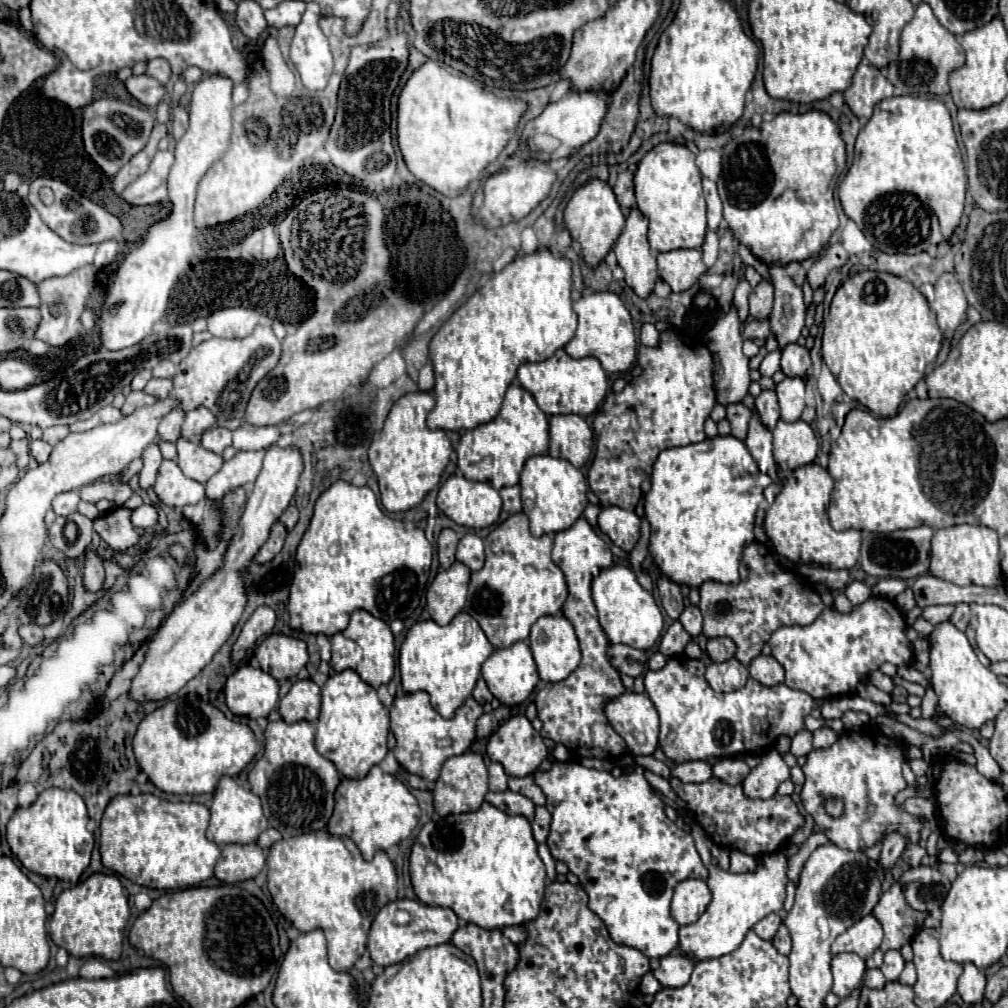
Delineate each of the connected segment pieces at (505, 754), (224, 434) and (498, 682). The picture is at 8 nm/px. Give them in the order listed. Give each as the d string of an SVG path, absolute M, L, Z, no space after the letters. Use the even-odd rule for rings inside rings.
M514 715L506 723L502 723L500 729L496 733L492 733L492 737L488 739L486 753L488 753L490 761L500 763L504 767L506 775L510 775L510 777L532 775L548 755L554 755L554 759L558 759L558 761L570 759L568 749L548 749L544 745L544 739L540 737L540 733L534 731L534 727L530 725L530 721L524 715Z
M214 427L202 435L202 447L214 453L222 453L228 445L232 445L232 431L226 427Z
M516 643L506 649L496 649L482 665L482 677L490 693L506 707L524 703L536 683L538 671L528 643Z

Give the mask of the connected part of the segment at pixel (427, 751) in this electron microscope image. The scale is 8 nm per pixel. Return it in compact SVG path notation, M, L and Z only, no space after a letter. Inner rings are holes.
M424 691L418 693L406 693L398 695L390 707L390 727L396 737L394 757L398 759L400 767L406 773L414 773L422 777L424 781L436 781L444 761L452 755L462 755L474 741L476 731L476 719L482 715L482 705L476 703L472 697L466 699L466 703L456 711L452 719L442 719L428 701L428 695Z

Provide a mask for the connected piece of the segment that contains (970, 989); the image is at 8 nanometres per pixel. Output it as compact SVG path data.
M964 963L964 973L958 981L958 993L966 1005L980 1005L984 999L986 989L986 977L984 971L980 971L972 963Z

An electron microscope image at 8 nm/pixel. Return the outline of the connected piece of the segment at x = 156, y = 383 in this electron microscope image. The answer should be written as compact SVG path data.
M152 379L152 381L148 381L148 385L144 387L144 391L146 391L148 395L156 397L156 399L166 397L166 395L170 393L170 389L172 389L172 379Z

